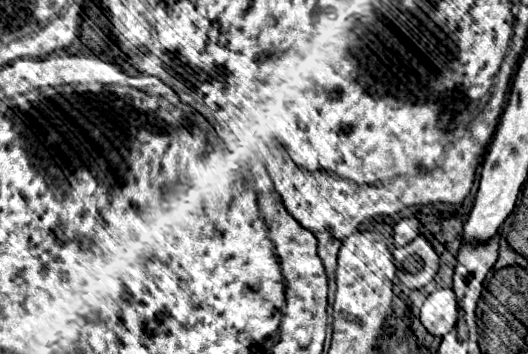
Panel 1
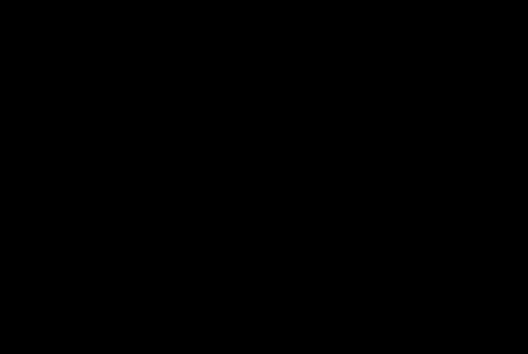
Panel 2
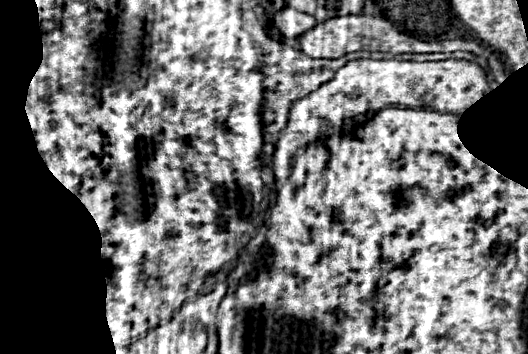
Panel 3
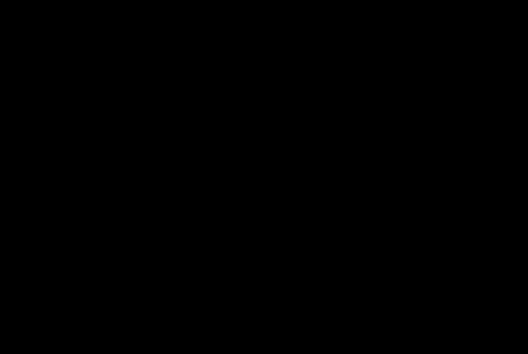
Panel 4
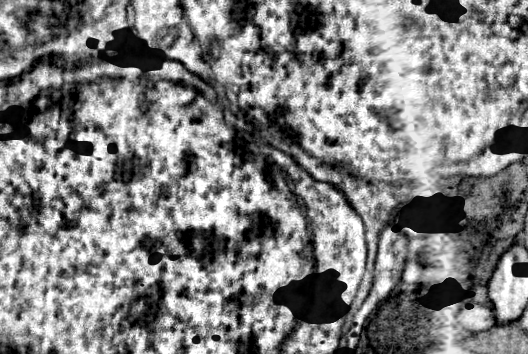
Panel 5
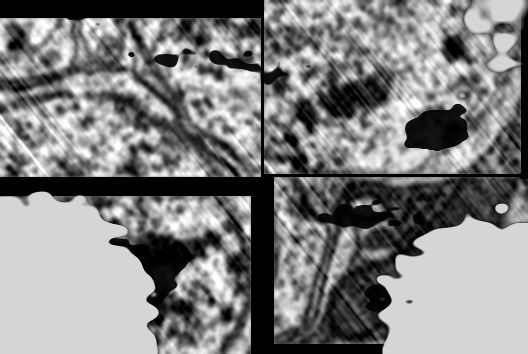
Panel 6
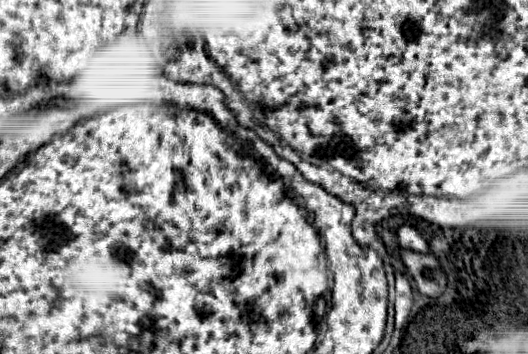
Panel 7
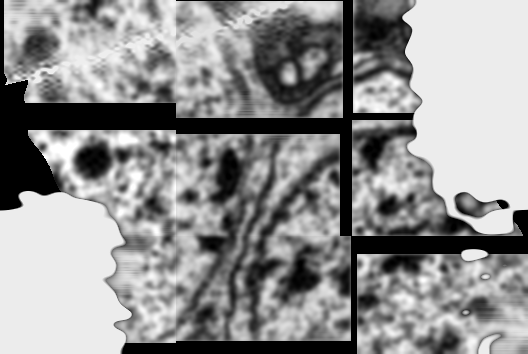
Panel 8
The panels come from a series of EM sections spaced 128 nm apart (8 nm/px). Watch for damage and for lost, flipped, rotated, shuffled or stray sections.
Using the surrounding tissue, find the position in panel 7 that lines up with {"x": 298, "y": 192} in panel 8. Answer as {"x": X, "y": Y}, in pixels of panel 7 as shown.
{"x": 295, "y": 216}

